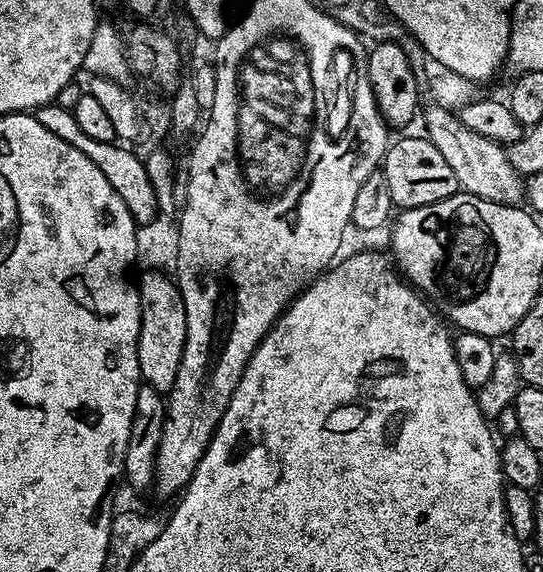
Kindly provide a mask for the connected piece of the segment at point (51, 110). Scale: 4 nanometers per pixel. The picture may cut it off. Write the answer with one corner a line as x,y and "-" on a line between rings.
56,102
46,103
43,107
37,108
33,114
37,121
41,121
41,125
45,125
45,129
49,129
49,133
57,133
57,137
61,137
61,141
69,141
73,149
81,149
81,153
85,153
85,157
89,157
89,161
93,161
93,165
97,165
101,173
105,173
105,181
109,181
117,197
125,201
125,209
129,209
136,224
155,222
159,215
157,193
154,192
153,183
146,172
144,160
140,156
135,156
130,151
130,146
120,145
118,142
93,141
93,137
88,137
81,130
81,125
77,125
75,112
59,107

